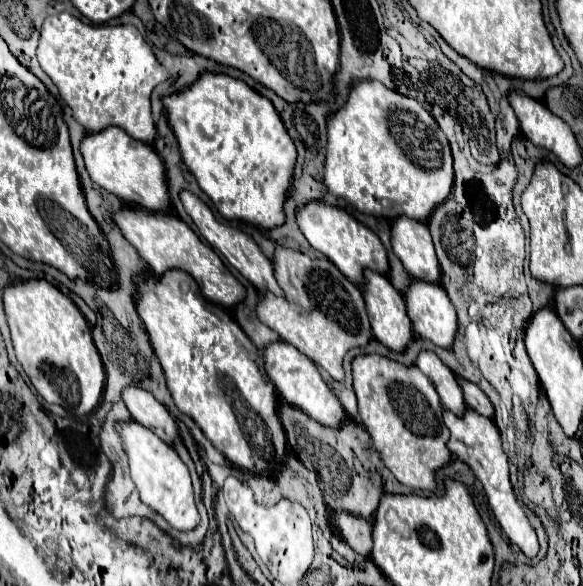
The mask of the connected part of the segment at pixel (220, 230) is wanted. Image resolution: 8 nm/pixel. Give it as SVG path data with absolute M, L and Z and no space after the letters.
M183 191L183 193L181 193L181 201L183 201L183 207L187 209L187 213L191 215L193 223L197 225L199 233L205 237L205 241L207 241L213 249L217 249L217 251L219 251L245 279L249 279L259 291L269 291L269 293L273 293L273 295L281 295L281 287L277 285L275 275L273 275L273 263L259 251L259 247L251 241L251 237L247 237L245 233L237 231L237 229L231 227L231 225L225 225L225 223L217 221L215 215L213 215L213 211L211 211L199 197L195 197L193 193Z

